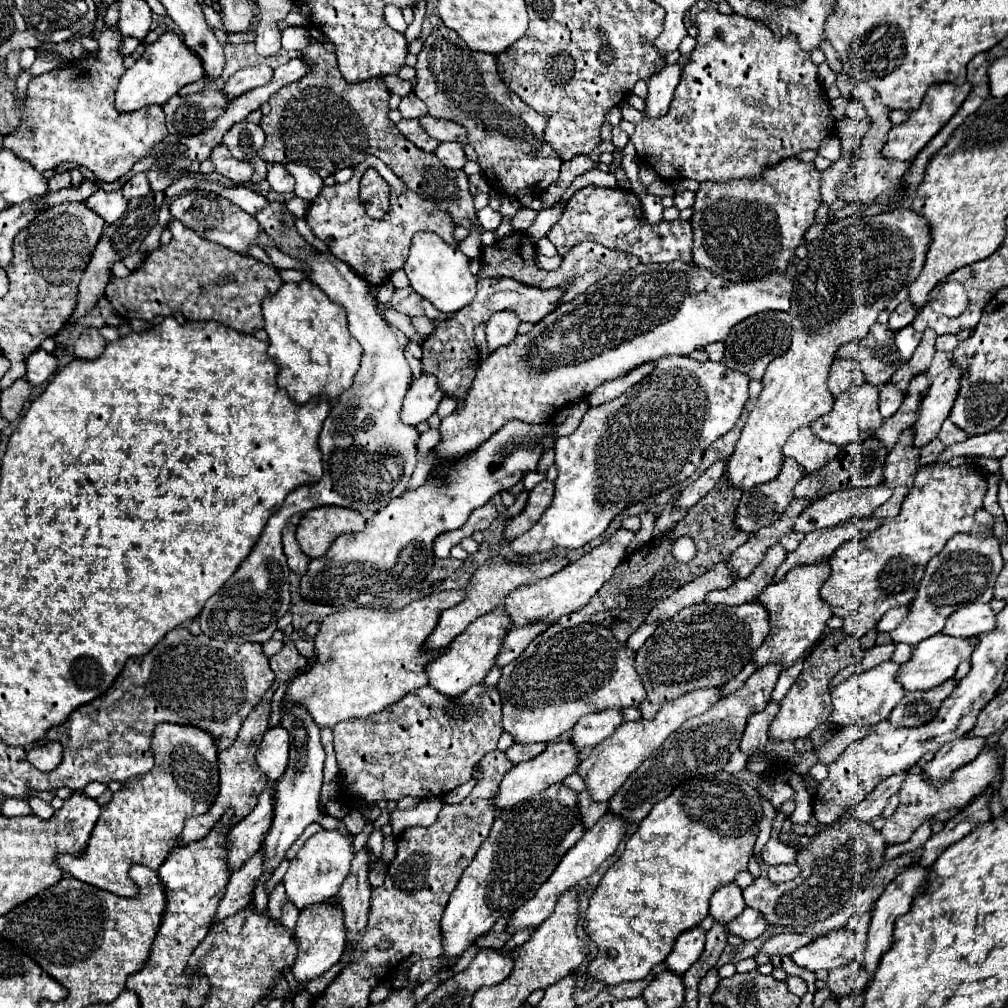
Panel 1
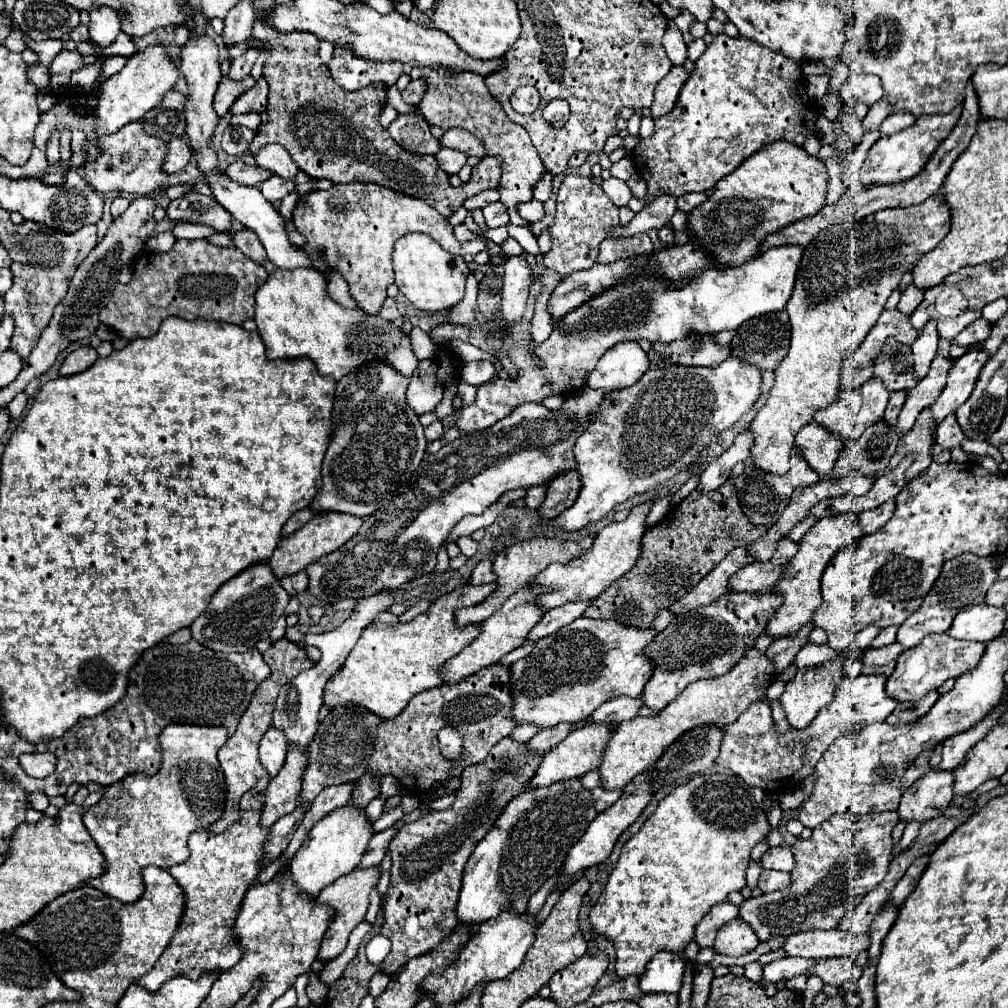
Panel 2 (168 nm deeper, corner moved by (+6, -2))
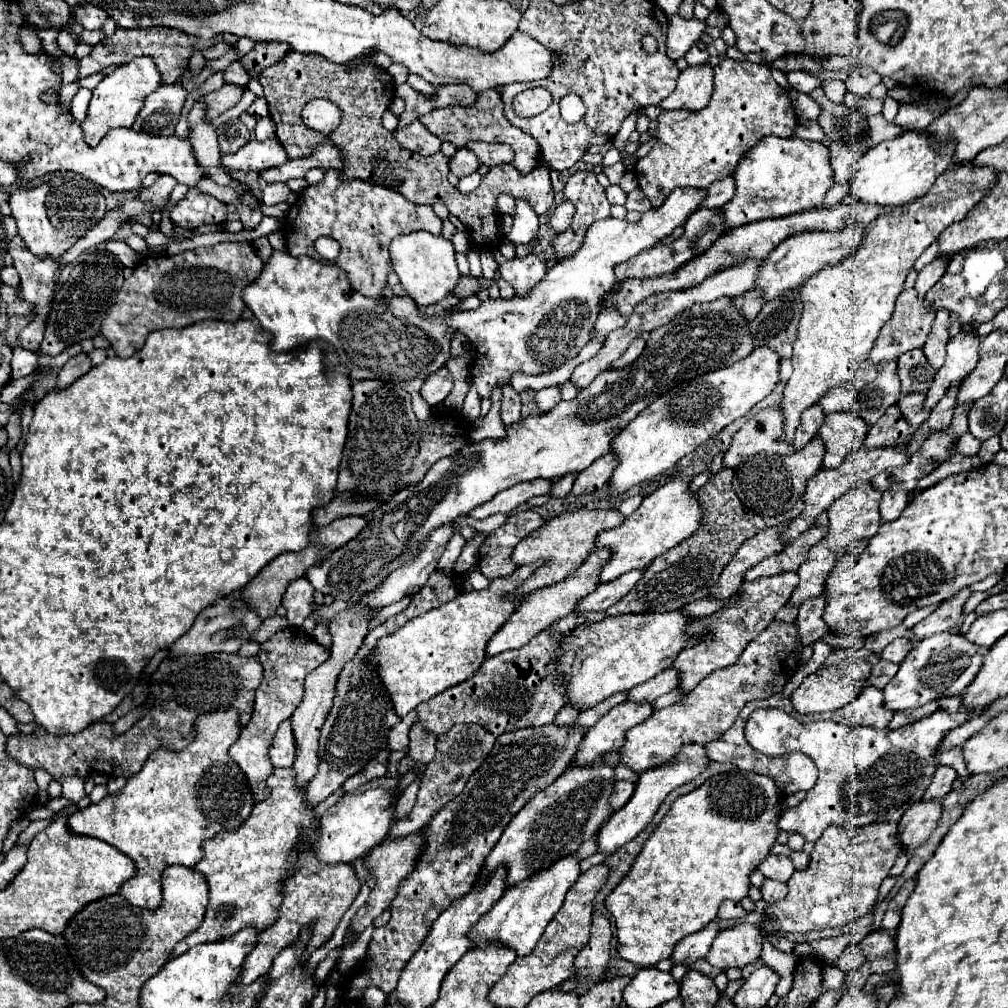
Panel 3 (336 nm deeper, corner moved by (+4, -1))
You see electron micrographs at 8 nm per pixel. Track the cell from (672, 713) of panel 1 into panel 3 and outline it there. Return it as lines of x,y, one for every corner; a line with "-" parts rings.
772,621
772,625
768,625
754,641
748,643
734,665
718,669
702,679
692,693
684,697
684,703
678,701
666,709
654,711
644,723
628,729
626,741
618,751
620,763
630,767
634,773
642,773
668,763
688,743
704,745
714,741
732,727
740,709
748,701
768,699
784,689
788,679
800,667
800,651
802,645
796,641
796,625

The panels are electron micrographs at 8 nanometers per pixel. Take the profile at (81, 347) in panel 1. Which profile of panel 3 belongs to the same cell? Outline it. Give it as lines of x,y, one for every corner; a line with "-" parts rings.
80,353
76,357
72,357
58,373
58,389
66,389
68,385
72,385
78,377
82,377
84,373
88,373
92,367
92,361
86,353

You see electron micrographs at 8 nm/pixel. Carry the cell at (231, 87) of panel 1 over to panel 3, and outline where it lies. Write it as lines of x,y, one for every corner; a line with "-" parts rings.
224,85
222,89
218,91
212,91
206,95
206,105
208,105
208,117
214,119
218,115
222,115
224,111
228,111
230,107
234,107
242,95
244,95
244,89
246,87
240,87
240,85

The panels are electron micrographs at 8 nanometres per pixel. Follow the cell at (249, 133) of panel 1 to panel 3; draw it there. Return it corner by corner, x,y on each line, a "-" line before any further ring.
238,119
222,123
216,129
216,133
218,133
218,143
220,143
222,153
236,153
252,137
252,133

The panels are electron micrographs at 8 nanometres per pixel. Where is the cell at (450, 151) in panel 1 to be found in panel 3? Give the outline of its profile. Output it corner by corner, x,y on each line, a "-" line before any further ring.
458,149
454,153
454,157
450,159
450,171
456,177
464,177
464,175
474,173
478,169
478,165
480,165
478,157
472,151
468,151
468,149

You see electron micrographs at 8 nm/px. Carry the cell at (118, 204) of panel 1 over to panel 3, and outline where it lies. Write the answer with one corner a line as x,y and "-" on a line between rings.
76,173
52,175
38,187
16,189
10,193
12,217
18,223
18,235
36,255
64,255
86,231
90,231
106,213
106,203
98,185

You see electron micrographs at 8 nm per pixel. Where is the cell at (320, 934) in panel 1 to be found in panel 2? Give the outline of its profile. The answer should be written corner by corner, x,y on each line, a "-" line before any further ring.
372,866
372,868
356,868
354,872
350,874
344,874
342,878
338,878
338,882
330,884
326,890
322,890
318,894
318,902
320,904
328,904
328,906
334,906
336,908
336,916
334,920
330,922
326,934
324,934
324,940
322,940
322,946
320,946
320,954
318,958
322,962
328,962
332,958
336,958
348,944
348,936
350,932
364,920
366,916
366,910
368,910
368,904
370,904
370,892
372,888
376,888
380,880
380,866

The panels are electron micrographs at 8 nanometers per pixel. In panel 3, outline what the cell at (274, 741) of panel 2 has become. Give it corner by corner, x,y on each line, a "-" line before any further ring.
284,721
272,739
270,761
274,767
292,767
292,753
296,753
292,741
292,729
290,721

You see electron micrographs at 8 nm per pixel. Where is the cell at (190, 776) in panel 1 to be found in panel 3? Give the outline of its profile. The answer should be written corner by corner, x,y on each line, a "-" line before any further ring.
222,709
214,715
198,717
194,723
194,741
178,753
158,751
150,755
142,771
128,779
126,787
118,791
114,797
106,795
98,803
90,803
86,809
78,809
68,817
68,827
74,833
90,835
100,841
118,847
126,857
130,857
136,865
136,873
132,879
124,881
120,887
120,895
126,897
132,905
144,909
156,909
162,901
160,889
160,873
166,865
194,865
200,861
202,851
200,843
208,837
214,837
220,831
236,829
252,811
254,801
246,783
244,773
238,765
228,757
228,747
238,739
238,717
236,709

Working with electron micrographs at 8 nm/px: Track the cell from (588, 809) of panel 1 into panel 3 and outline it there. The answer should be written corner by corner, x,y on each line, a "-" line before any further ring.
618,781
618,783
614,785
614,789
612,789
610,799
608,799
610,807
612,807
614,811
620,809
620,807
624,807
626,801
632,797
632,793
634,793
634,783
632,783
632,781

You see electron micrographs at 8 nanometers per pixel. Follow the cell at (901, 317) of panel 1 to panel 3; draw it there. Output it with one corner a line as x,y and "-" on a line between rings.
934,259
930,265
926,265
926,267
918,273
918,279
916,279
916,285
914,285
918,297
924,297
926,291
928,291
930,287
934,287
934,283
944,275
946,263
948,263
948,259

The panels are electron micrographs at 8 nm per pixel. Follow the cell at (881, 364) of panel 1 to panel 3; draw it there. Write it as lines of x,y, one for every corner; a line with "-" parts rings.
912,349
906,351
898,357
898,369
896,369
904,393
914,393
922,391
926,393
934,381
934,369
928,365
922,349

